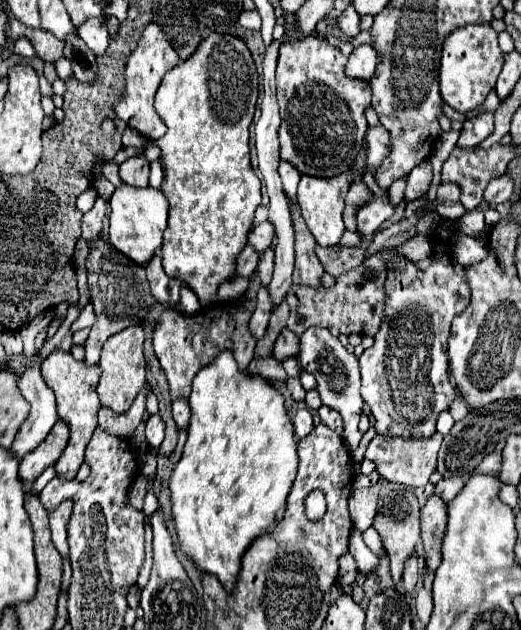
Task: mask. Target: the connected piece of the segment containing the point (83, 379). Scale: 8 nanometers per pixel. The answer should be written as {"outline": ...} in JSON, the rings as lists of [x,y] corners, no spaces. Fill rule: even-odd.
{"outline":[[[53,351],[45,361],[43,361],[43,379],[49,385],[49,389],[55,393],[57,397],[57,409],[59,409],[59,419],[63,423],[67,423],[71,437],[69,437],[69,445],[65,447],[63,455],[59,457],[59,461],[55,463],[55,473],[57,477],[67,477],[73,479],[83,463],[85,457],[85,447],[91,441],[93,429],[97,427],[97,411],[101,407],[99,397],[97,397],[97,381],[99,381],[101,369],[95,367],[87,367],[83,361],[75,361],[71,353],[65,351]]]}

